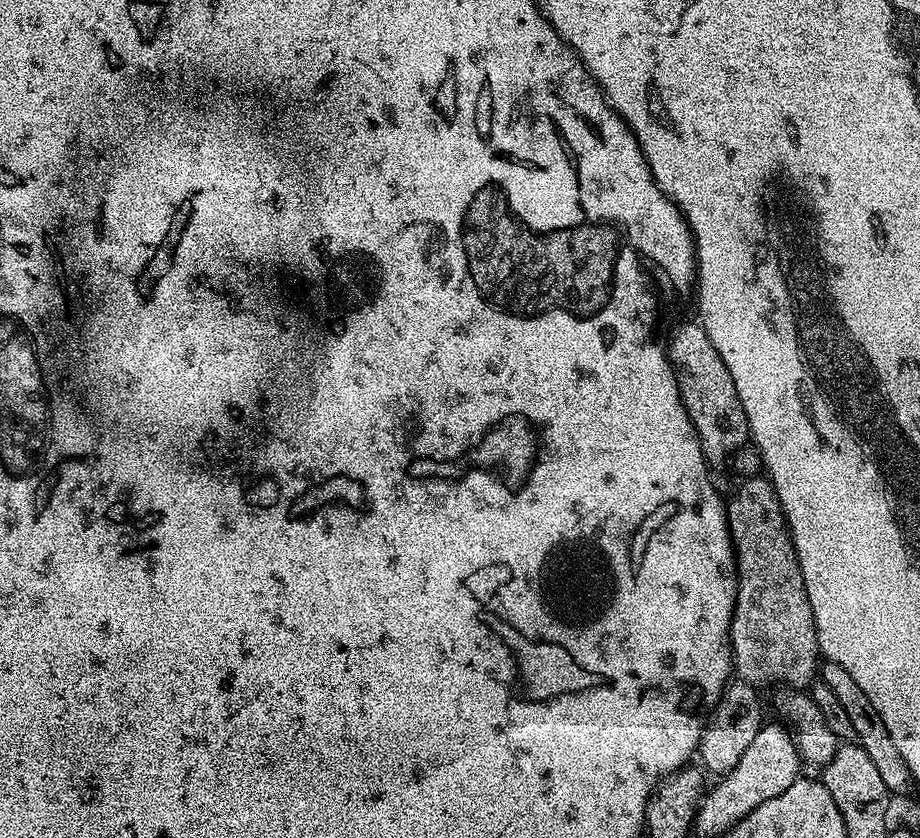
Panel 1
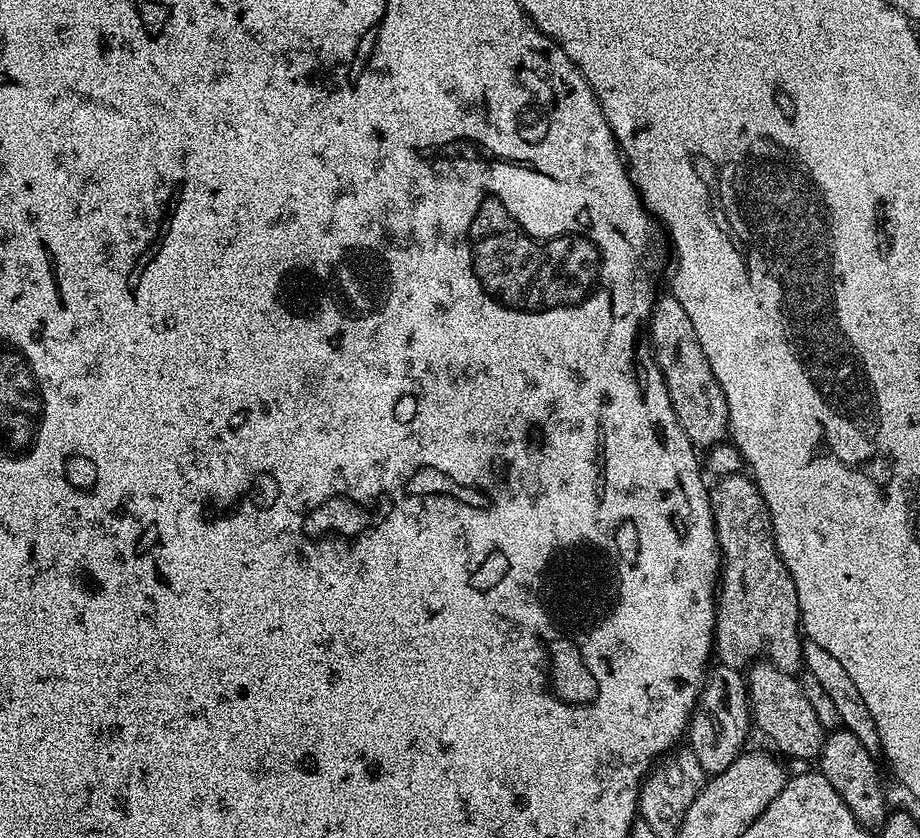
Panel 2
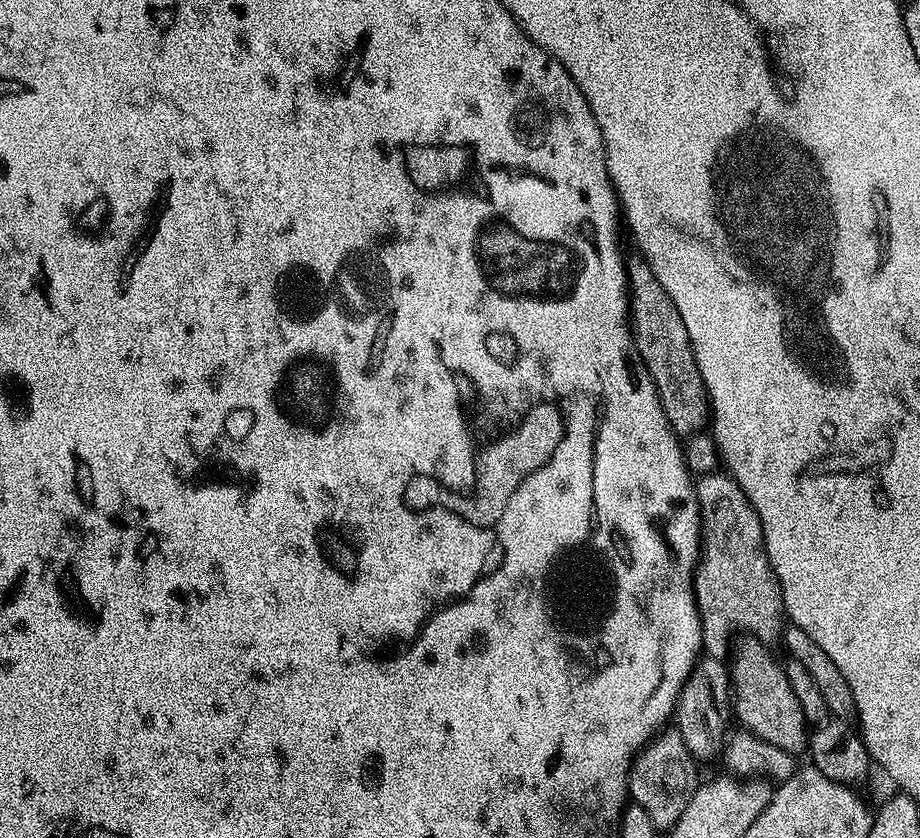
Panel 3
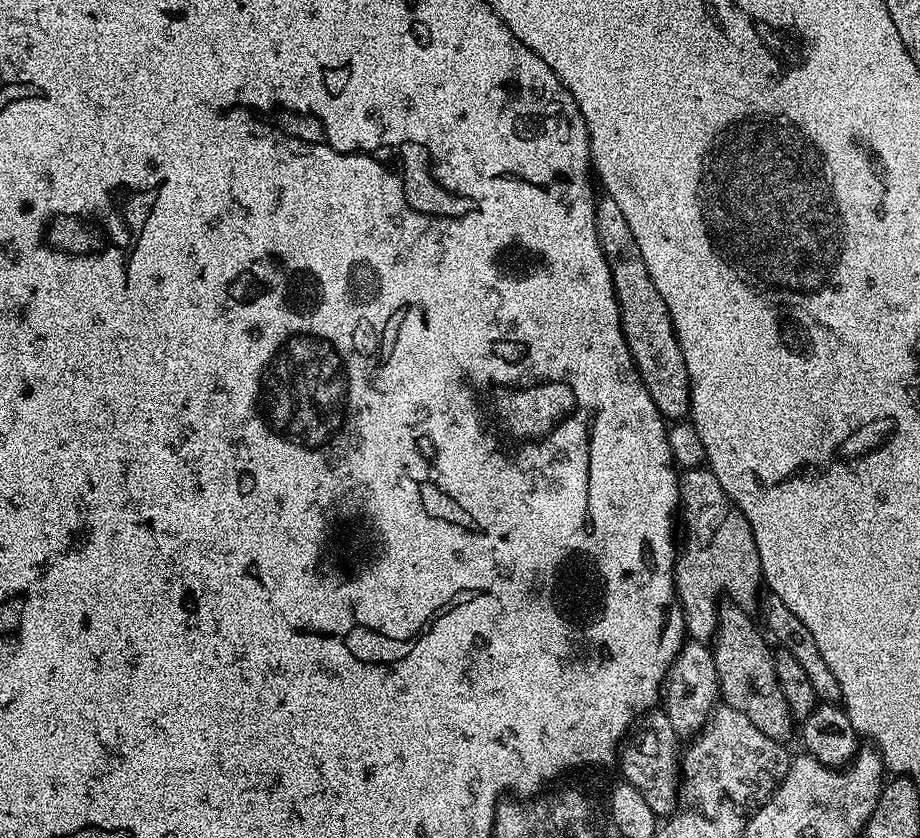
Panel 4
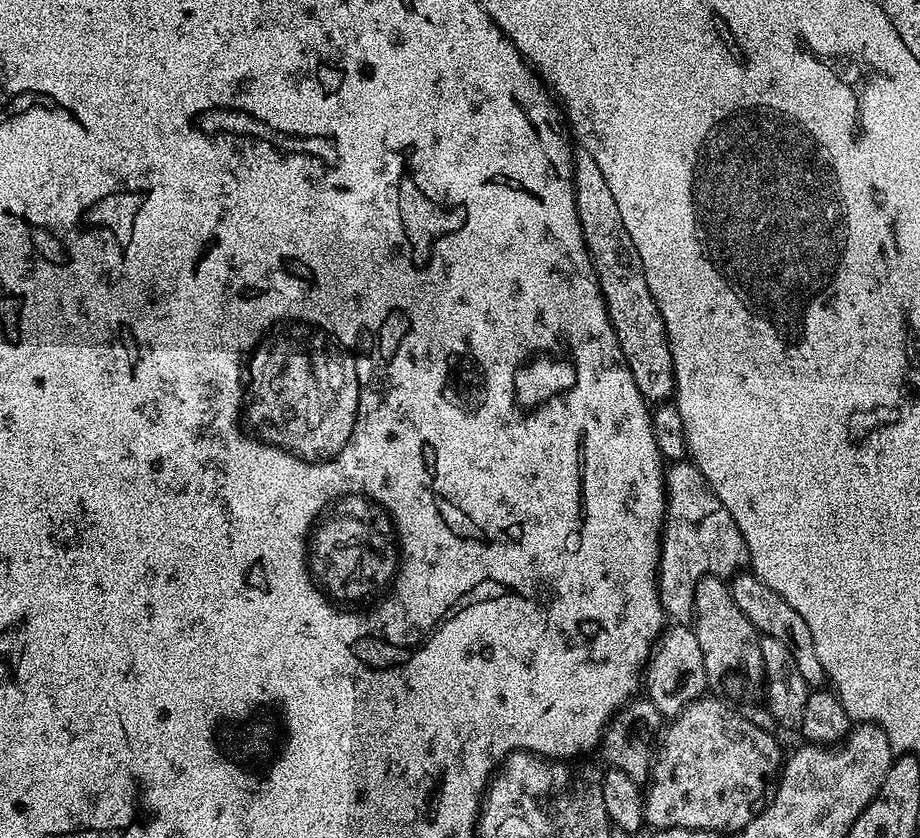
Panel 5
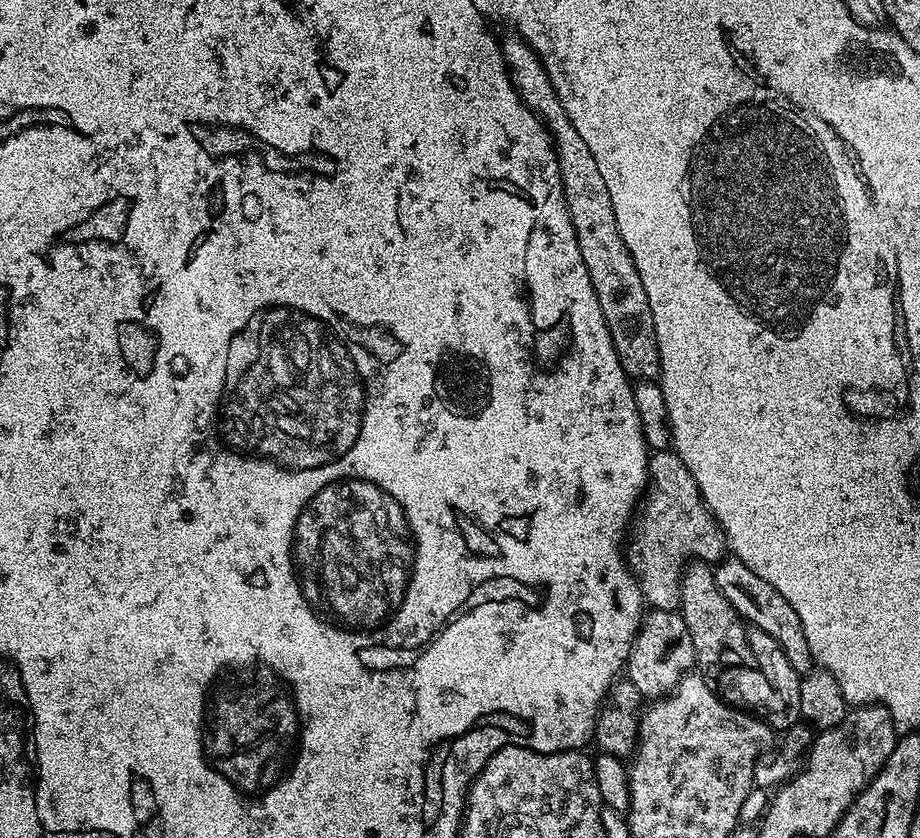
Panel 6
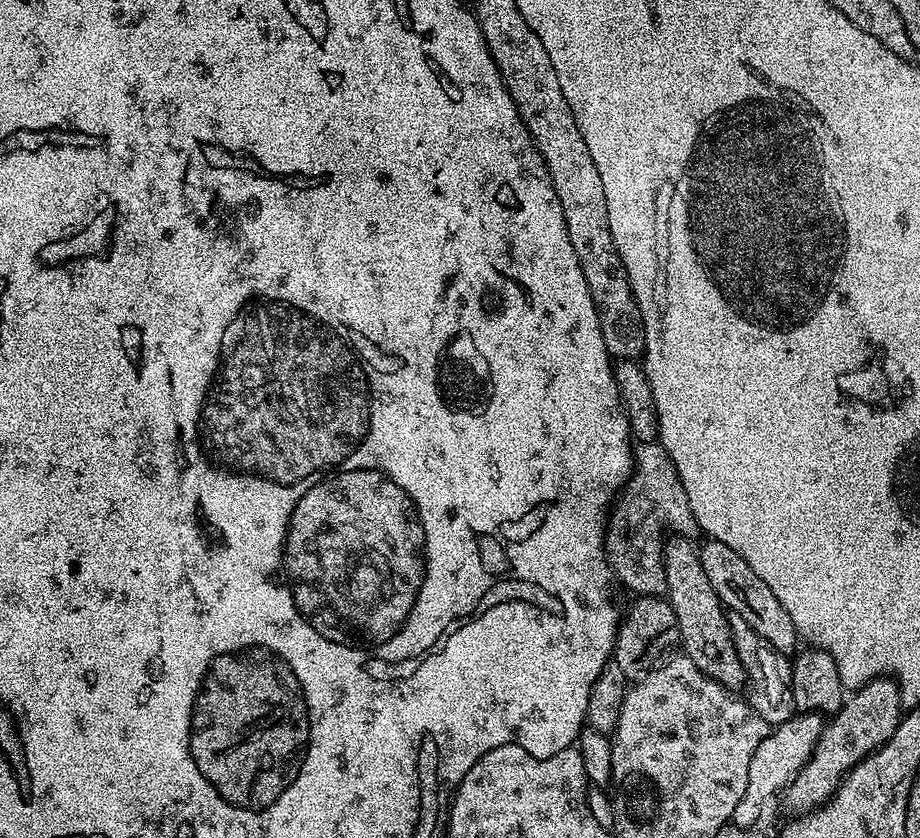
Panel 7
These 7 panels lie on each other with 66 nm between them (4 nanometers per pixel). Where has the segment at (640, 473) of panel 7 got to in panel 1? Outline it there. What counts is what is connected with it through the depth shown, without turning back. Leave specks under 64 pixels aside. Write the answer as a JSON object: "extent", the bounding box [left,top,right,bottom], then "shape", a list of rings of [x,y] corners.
{"extent":[726,475,822,690],"shape":[[[763,475],[750,476],[739,483],[732,500],[730,496],[726,504],[728,529],[732,532],[732,545],[736,547],[736,605],[730,626],[732,666],[735,675],[747,684],[761,686],[767,680],[773,680],[776,686],[804,690],[817,679],[822,653],[816,637],[814,614],[802,582],[800,563],[788,535],[788,524],[784,521],[784,511],[772,489],[772,481]]]}

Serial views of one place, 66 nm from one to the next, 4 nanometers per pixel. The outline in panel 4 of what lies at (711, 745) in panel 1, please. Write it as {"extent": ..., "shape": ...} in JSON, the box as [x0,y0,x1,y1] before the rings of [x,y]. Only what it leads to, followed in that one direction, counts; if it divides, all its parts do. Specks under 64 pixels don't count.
{"extent":[662,642,720,738],"shape":[[[704,642],[685,643],[668,669],[668,678],[662,689],[662,711],[670,718],[676,733],[682,738],[695,736],[716,711],[720,699],[718,670],[714,666],[711,647]]]}

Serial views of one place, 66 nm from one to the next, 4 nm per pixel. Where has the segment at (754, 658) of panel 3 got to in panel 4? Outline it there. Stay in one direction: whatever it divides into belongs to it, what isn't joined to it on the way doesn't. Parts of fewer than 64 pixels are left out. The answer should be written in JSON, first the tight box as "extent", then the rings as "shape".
{"extent":[710,602,794,742],"shape":[[[731,602],[721,603],[718,608],[716,634],[710,647],[714,666],[718,670],[723,703],[746,714],[746,718],[750,718],[750,722],[754,722],[754,726],[758,726],[762,734],[788,742],[794,736],[794,721],[786,694],[782,692],[782,686],[778,686],[773,645],[766,639],[761,625],[757,621],[756,625],[744,612],[747,611],[741,605]]]}

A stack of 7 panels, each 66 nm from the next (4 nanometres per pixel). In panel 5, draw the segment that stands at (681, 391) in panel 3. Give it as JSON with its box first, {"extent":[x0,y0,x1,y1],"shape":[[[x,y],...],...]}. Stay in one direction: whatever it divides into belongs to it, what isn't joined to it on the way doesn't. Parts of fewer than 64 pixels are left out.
{"extent":[572,150,675,402],"shape":[[[583,150],[577,151],[572,165],[572,189],[576,195],[578,222],[582,226],[584,241],[592,259],[592,269],[596,272],[596,281],[608,311],[614,334],[618,338],[618,346],[624,355],[624,365],[634,374],[634,382],[644,399],[649,402],[664,402],[675,393],[674,362],[668,345],[666,326],[662,322],[662,314],[650,294],[650,286],[646,286],[646,274],[642,270],[642,258],[638,258],[638,250],[634,250],[634,242],[630,238],[630,230],[622,223],[622,213],[618,210],[618,202],[614,202],[614,193],[602,175],[598,162],[590,158]]]}

